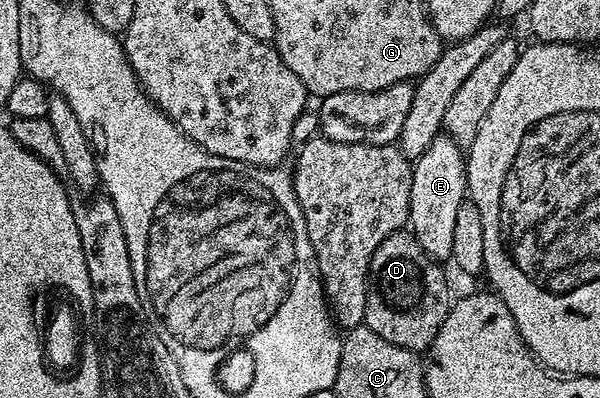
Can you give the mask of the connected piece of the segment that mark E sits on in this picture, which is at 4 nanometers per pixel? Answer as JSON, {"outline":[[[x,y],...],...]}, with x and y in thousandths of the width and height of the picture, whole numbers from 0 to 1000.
{"outline":[[[737,332],[725,352],[718,352],[718,372],[705,382],[688,410],[685,442],[685,513],[682,515],[680,575],[695,595],[705,633],[723,653],[752,651],[753,588],[758,585],[758,553],[765,543],[765,513],[778,503],[778,397],[770,369],[763,367],[757,347]]]}

